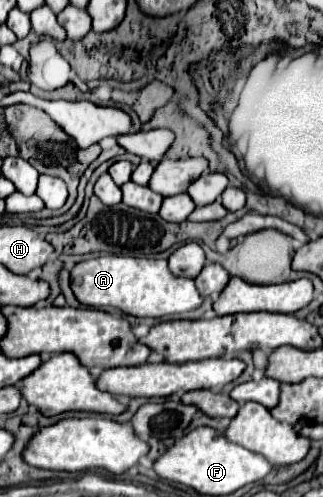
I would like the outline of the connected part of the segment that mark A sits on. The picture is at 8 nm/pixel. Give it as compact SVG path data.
M110 254L82 260L70 270L70 288L76 300L84 306L112 306L130 316L162 318L168 314L194 310L202 304L202 296L196 294L194 280L172 276L166 259L150 259L144 256Z

